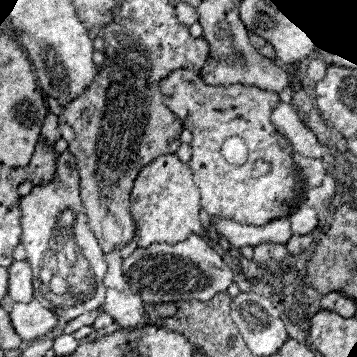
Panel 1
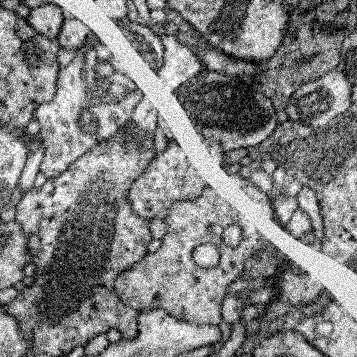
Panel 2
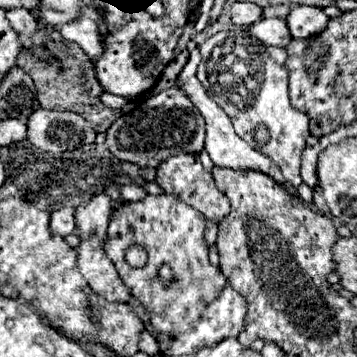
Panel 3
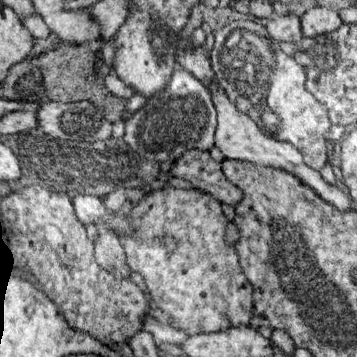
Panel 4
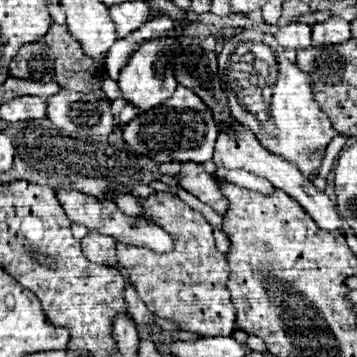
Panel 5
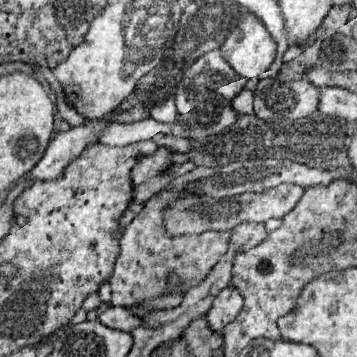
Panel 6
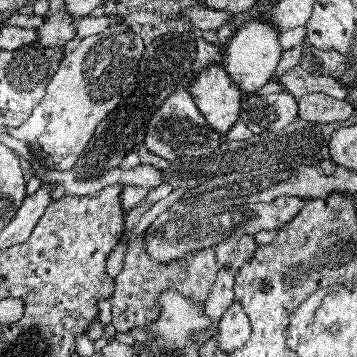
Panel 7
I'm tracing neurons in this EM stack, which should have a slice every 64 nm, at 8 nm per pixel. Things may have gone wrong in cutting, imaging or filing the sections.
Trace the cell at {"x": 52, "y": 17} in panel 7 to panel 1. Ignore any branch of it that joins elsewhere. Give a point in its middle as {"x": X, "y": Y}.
{"x": 20, "y": 287}

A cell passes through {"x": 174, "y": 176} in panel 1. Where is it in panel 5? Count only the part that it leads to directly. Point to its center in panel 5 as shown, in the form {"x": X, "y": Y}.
{"x": 193, "y": 178}

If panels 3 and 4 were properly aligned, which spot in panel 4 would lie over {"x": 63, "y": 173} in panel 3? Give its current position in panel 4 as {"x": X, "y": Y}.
{"x": 77, "y": 165}

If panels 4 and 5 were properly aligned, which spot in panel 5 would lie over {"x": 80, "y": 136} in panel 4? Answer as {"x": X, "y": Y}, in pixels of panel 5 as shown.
{"x": 78, "y": 131}

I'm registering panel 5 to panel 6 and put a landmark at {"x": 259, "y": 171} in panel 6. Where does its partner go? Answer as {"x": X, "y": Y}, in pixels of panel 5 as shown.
{"x": 101, "y": 185}

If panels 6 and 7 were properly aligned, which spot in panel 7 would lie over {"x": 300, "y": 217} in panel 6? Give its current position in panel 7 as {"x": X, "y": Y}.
{"x": 299, "y": 228}

